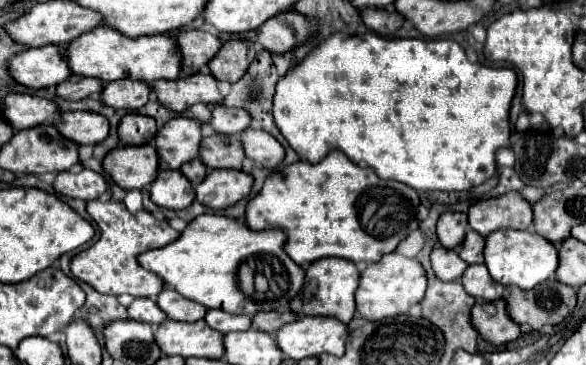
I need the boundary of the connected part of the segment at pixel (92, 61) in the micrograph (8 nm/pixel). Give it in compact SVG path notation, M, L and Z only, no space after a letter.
M109 25L95 27L89 33L73 39L67 51L69 67L77 75L99 77L103 83L115 79L145 79L149 83L157 79L177 79L181 75L181 51L169 35L145 35L127 37Z

